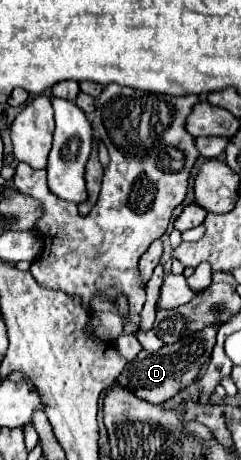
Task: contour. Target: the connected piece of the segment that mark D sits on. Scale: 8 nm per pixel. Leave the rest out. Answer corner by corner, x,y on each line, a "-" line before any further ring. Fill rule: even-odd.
214,326
204,328
202,332
196,332
194,336
188,336
176,344
166,344
158,352
142,350
130,364
126,364
124,372
118,376
116,382
122,384
124,388
132,390
138,398
142,398
150,404
162,404
162,402
170,400
182,388
190,386
198,378
202,364
206,364
212,354
212,348
216,342
216,330
218,328
214,328

